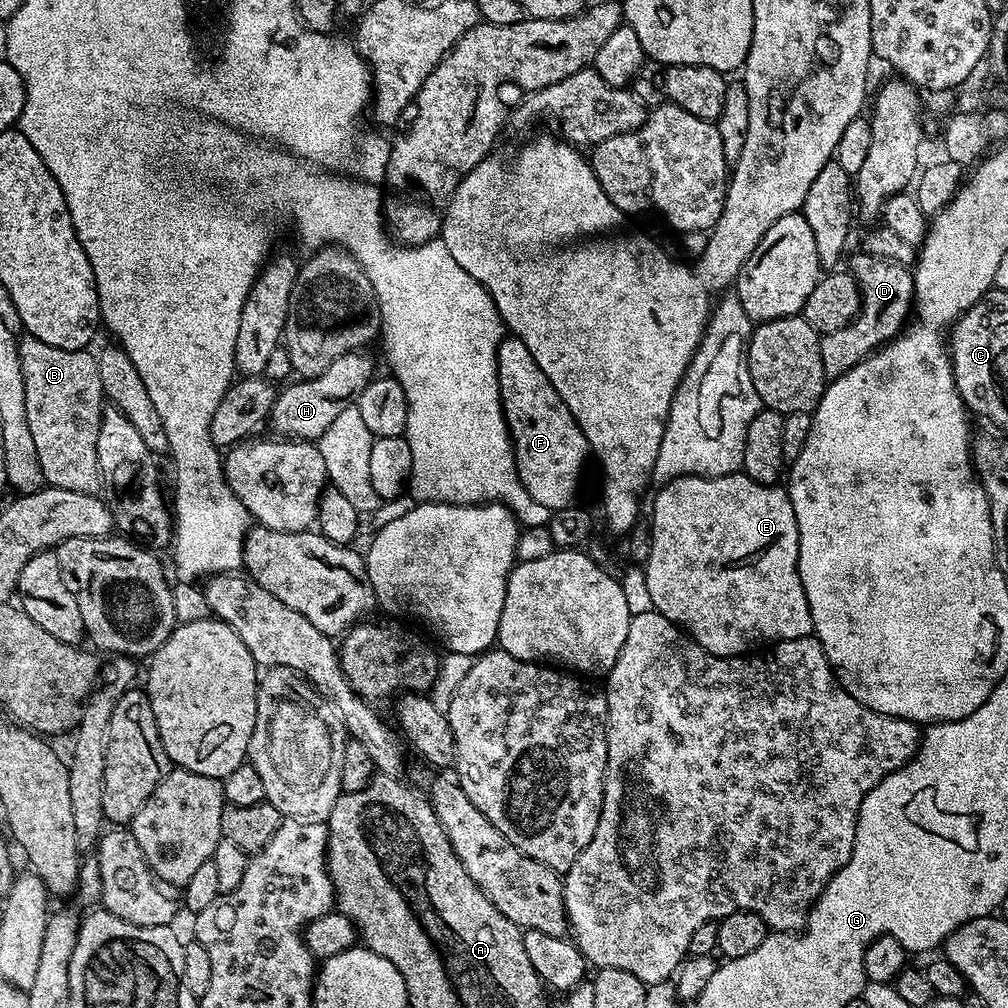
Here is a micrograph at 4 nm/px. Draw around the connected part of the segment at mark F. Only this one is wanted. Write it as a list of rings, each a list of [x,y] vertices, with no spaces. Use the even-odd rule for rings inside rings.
[[[511,334],[505,335],[496,357],[498,390],[508,433],[512,435],[516,469],[530,498],[553,510],[573,507],[577,503],[576,491],[580,488],[584,463],[590,460],[586,434],[574,422],[574,414],[570,414],[558,390],[550,386],[550,378],[542,374],[542,366],[534,362],[534,354],[526,350],[526,342]]]

